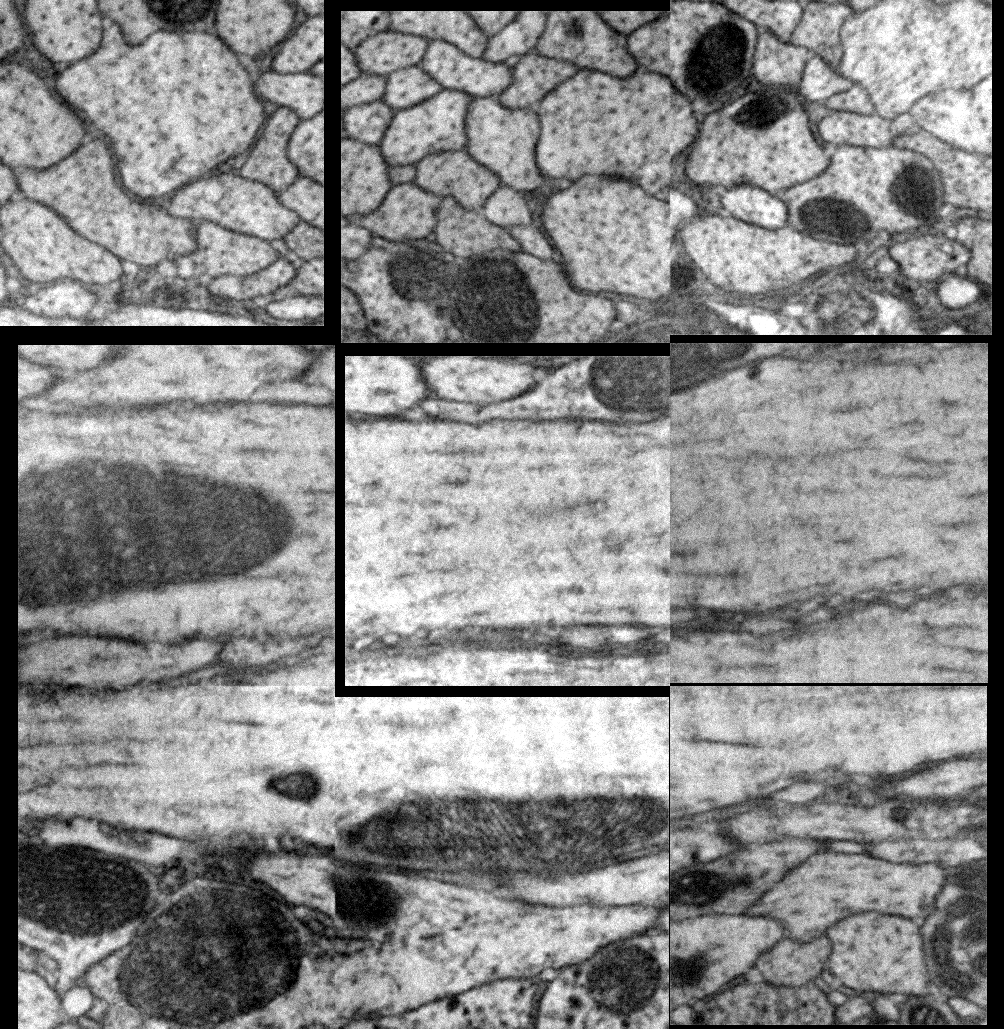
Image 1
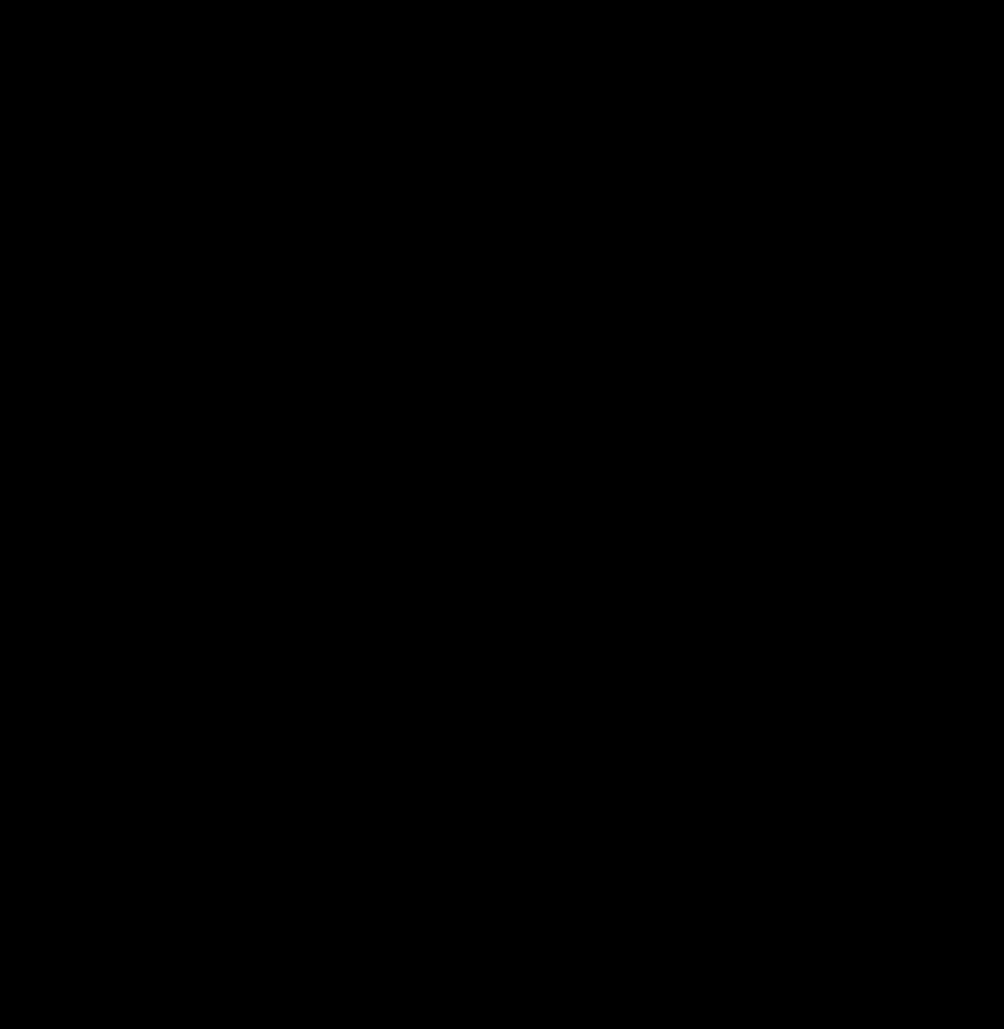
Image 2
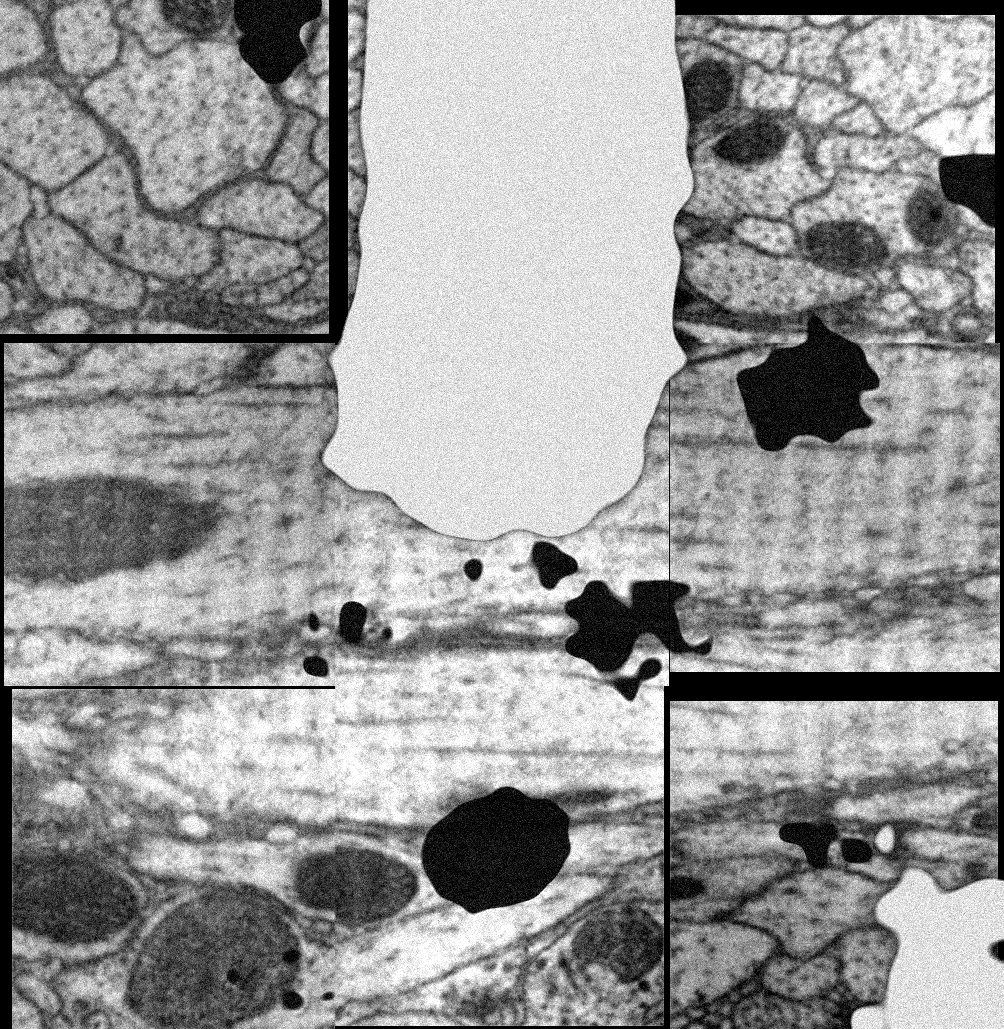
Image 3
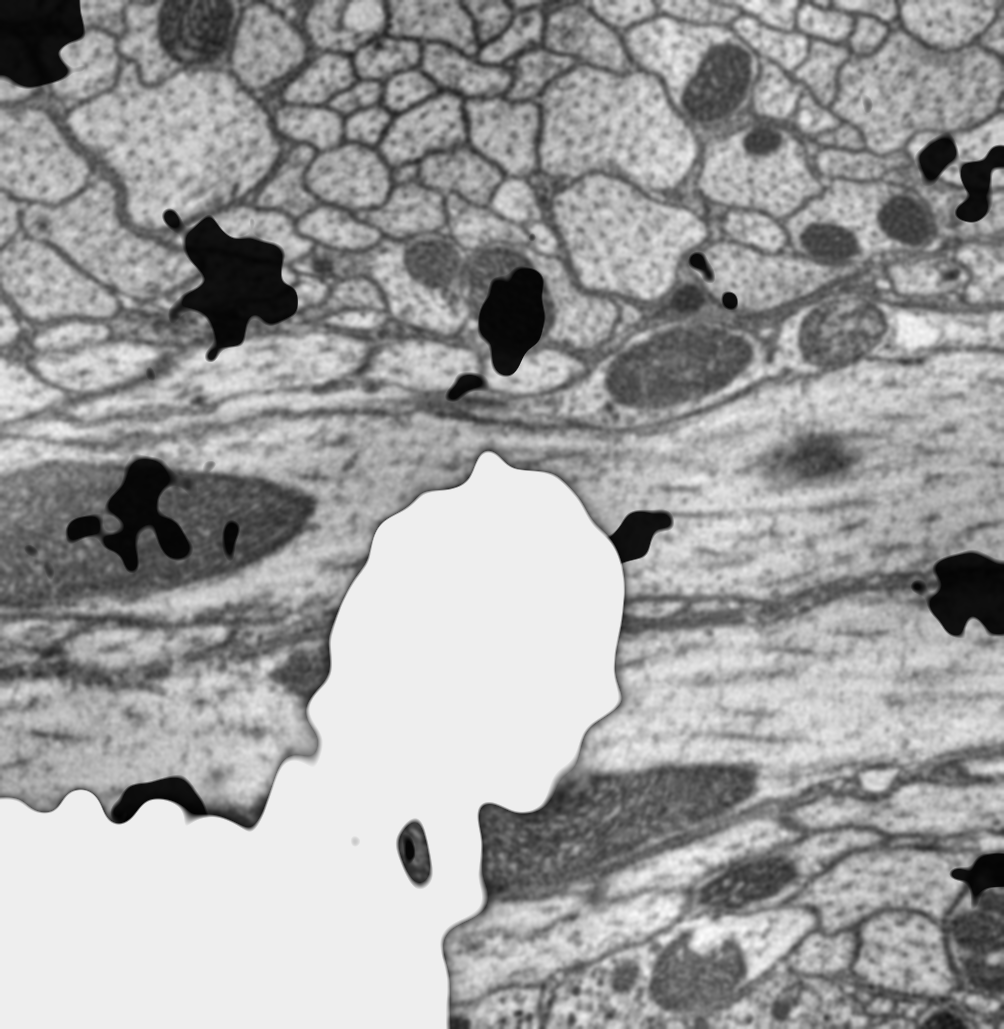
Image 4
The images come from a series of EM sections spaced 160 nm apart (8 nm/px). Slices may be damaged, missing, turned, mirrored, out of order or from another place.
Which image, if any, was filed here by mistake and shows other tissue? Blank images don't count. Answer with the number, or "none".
none

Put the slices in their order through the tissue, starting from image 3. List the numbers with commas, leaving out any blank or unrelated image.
3, 1, 4

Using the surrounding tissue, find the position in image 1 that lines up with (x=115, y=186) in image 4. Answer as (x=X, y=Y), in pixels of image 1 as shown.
(x=98, y=144)

